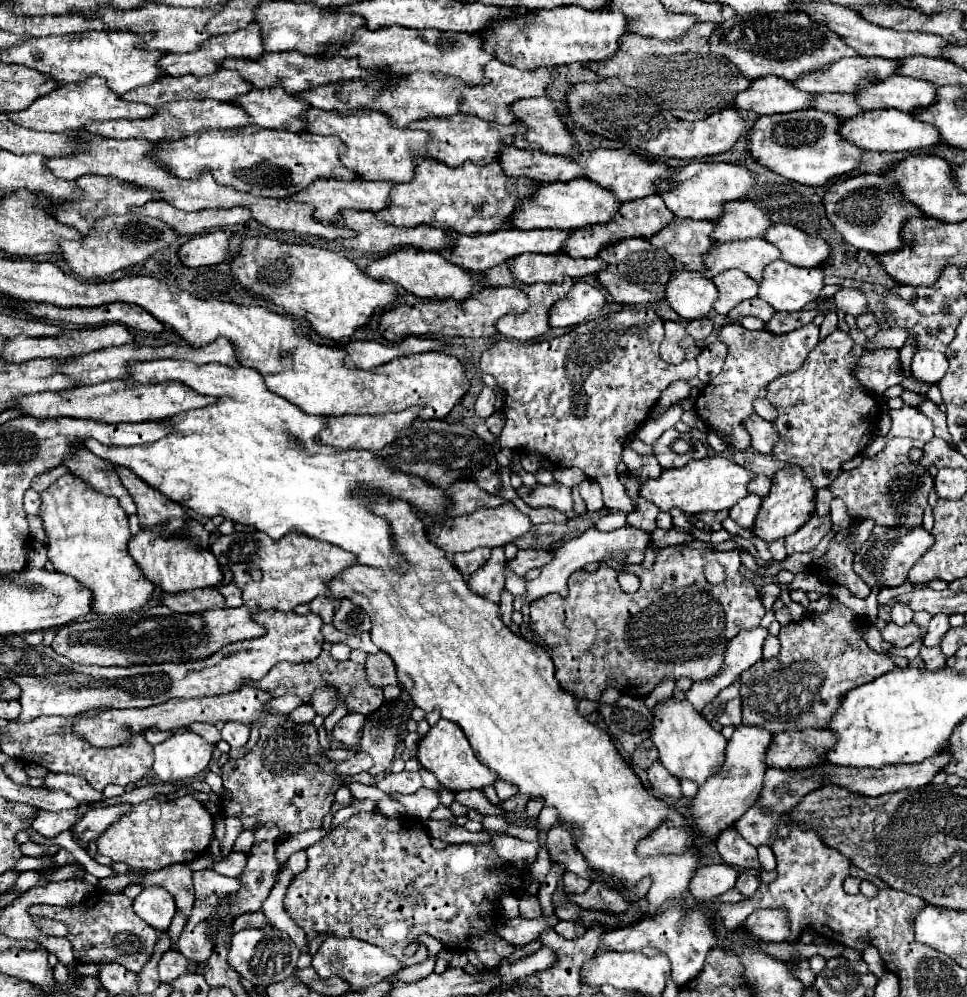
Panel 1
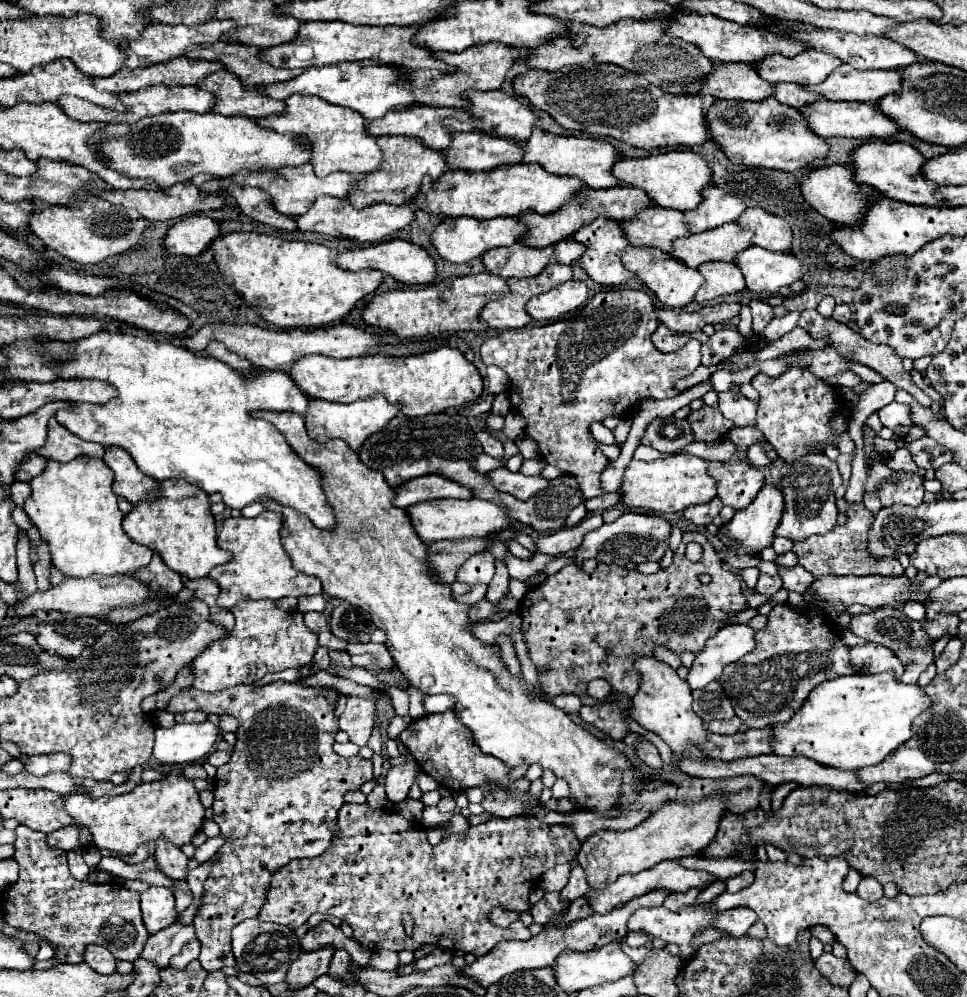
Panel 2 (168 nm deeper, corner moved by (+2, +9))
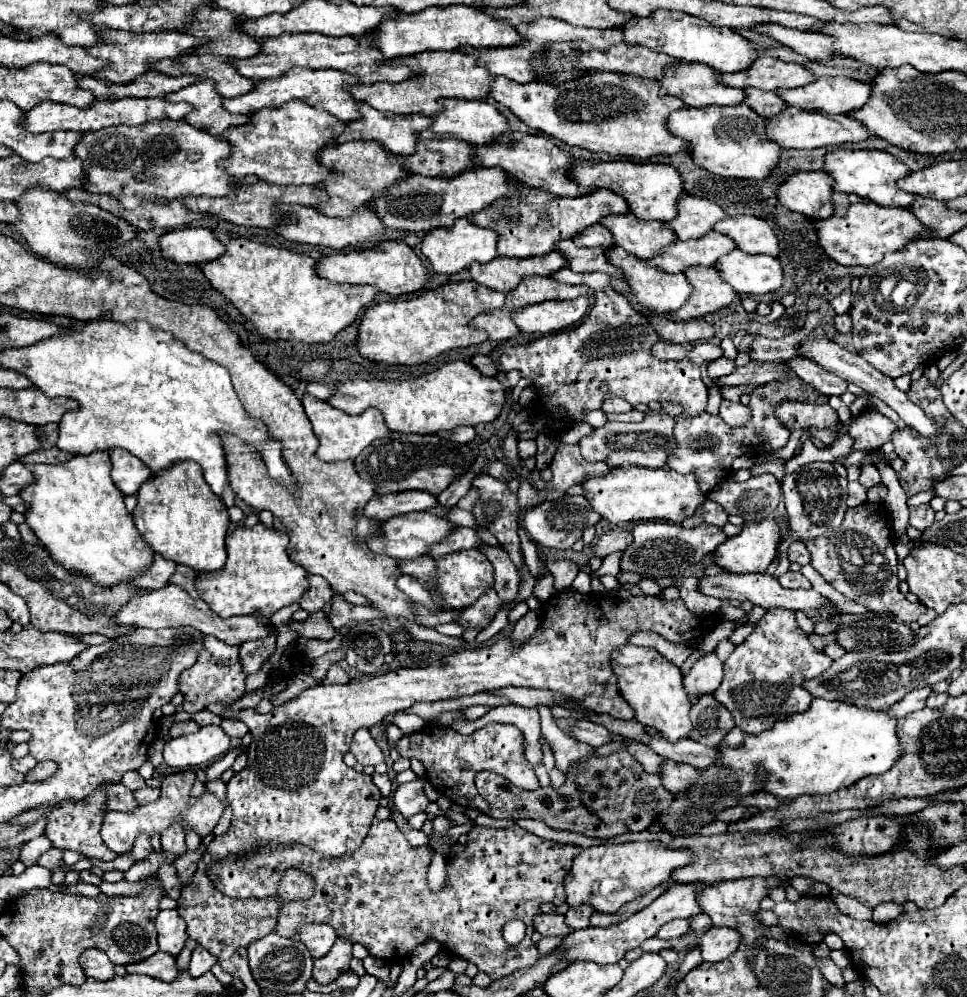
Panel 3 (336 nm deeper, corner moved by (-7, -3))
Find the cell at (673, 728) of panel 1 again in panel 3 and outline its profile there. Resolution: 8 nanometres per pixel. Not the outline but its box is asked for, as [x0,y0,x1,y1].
[611,644,693,744]

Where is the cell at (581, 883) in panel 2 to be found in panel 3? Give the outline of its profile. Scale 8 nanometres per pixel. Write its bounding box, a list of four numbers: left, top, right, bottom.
[565,906,593,930]

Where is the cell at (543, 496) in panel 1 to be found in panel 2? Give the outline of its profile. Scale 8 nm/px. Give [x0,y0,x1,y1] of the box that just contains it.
[486,466,548,500]

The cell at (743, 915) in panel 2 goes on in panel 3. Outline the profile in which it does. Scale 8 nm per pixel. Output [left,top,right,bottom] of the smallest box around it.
[699,926,741,962]

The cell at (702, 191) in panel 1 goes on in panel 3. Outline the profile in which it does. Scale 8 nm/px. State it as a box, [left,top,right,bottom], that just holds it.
[573,160,685,222]

